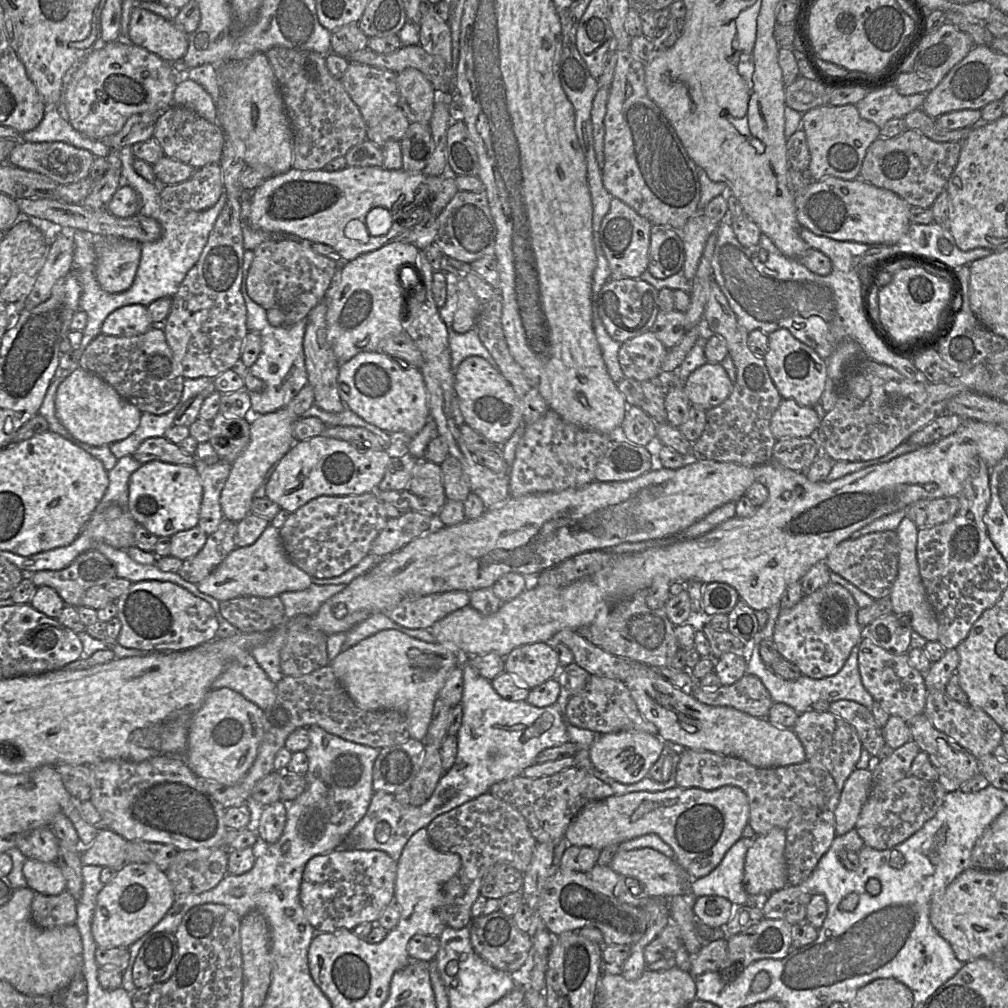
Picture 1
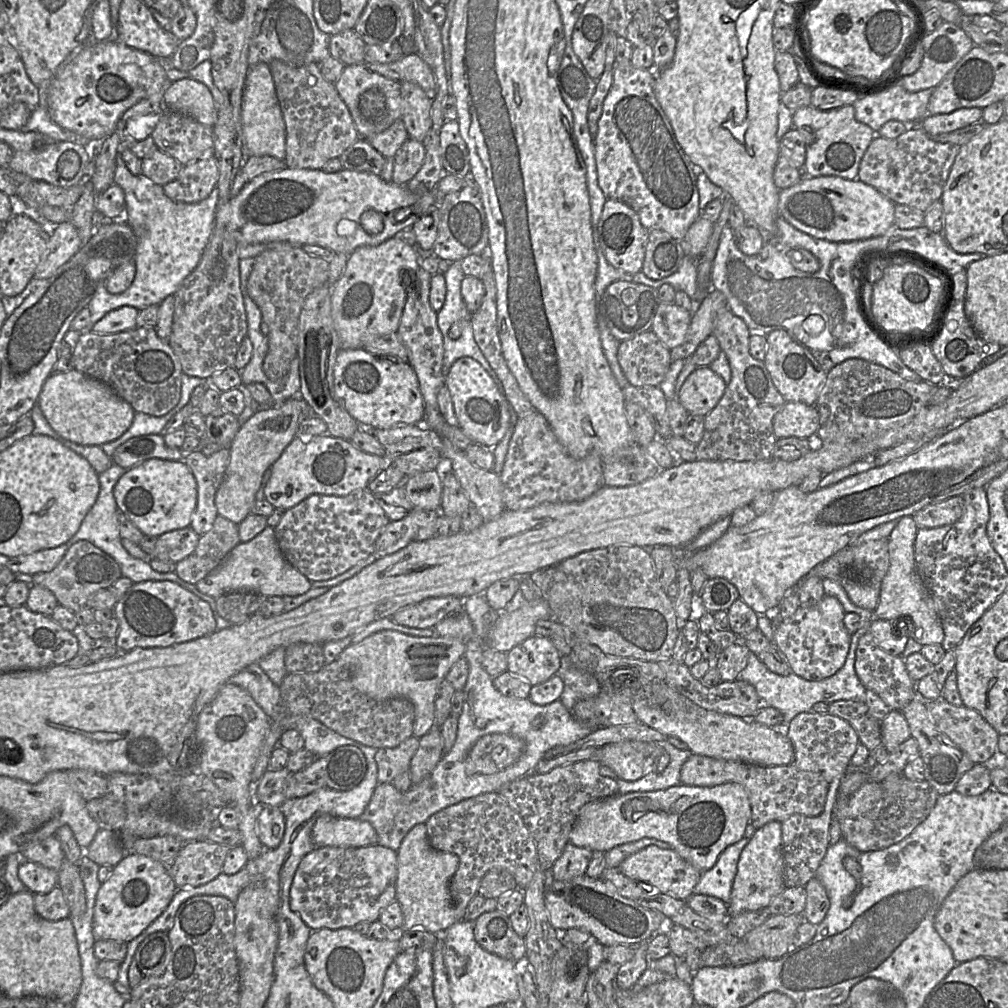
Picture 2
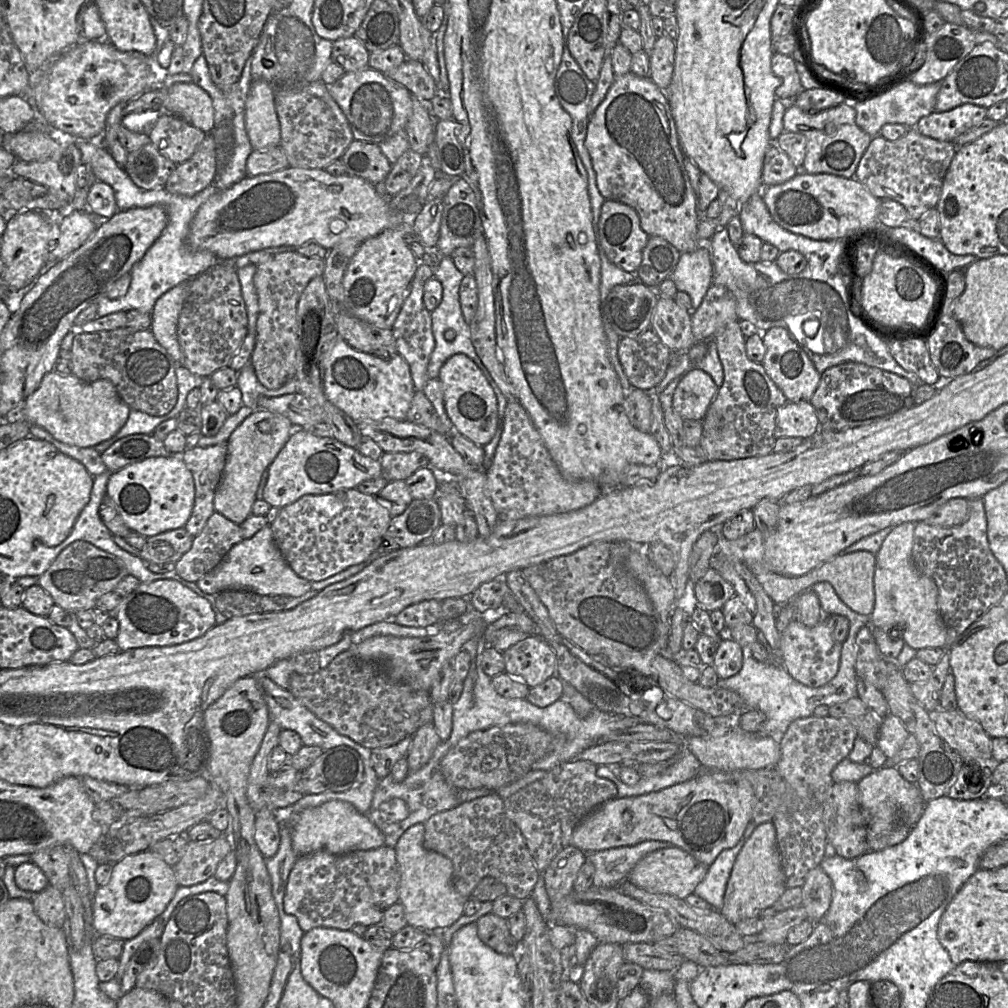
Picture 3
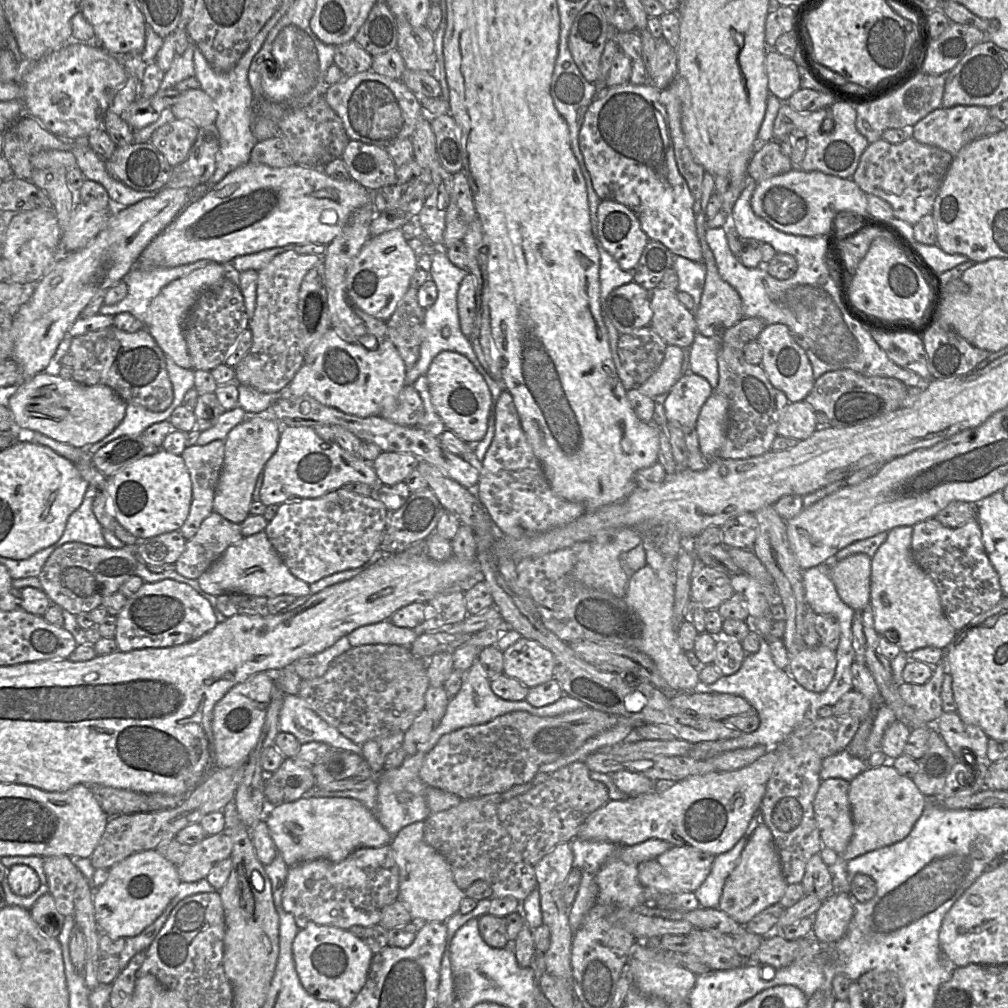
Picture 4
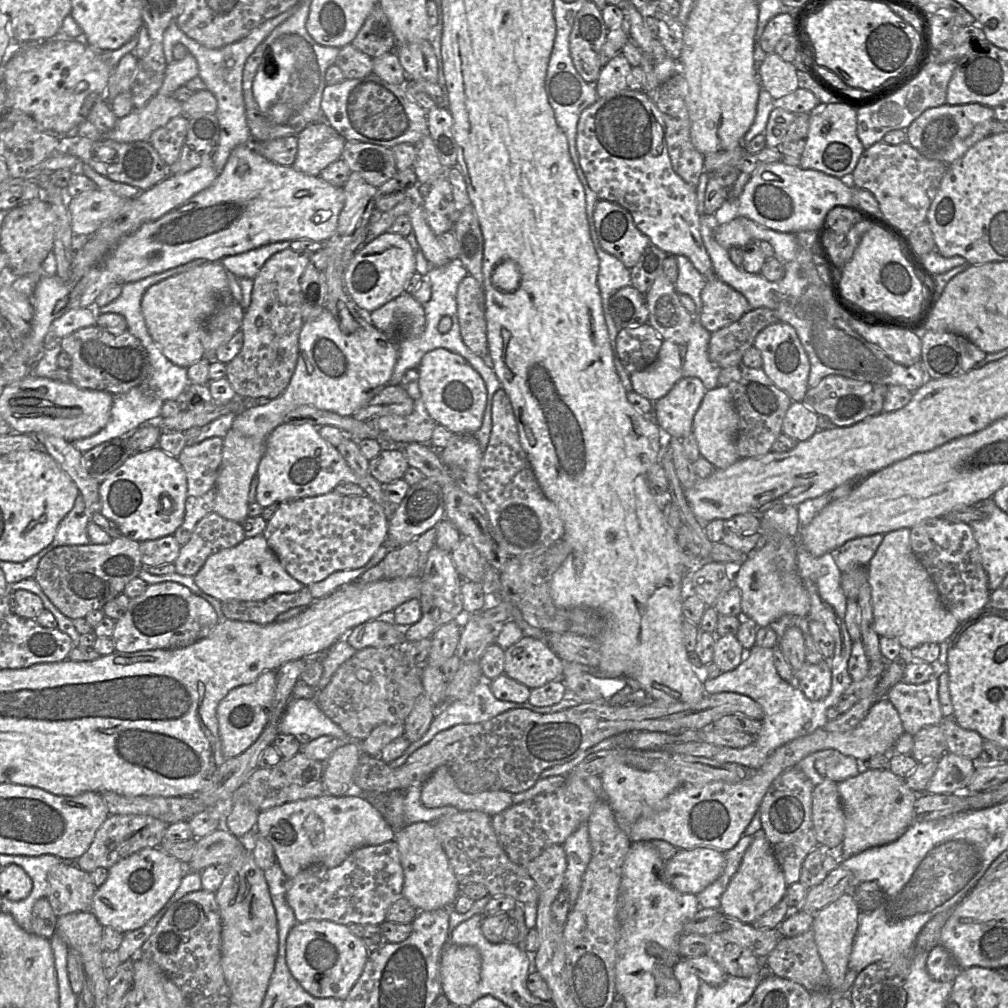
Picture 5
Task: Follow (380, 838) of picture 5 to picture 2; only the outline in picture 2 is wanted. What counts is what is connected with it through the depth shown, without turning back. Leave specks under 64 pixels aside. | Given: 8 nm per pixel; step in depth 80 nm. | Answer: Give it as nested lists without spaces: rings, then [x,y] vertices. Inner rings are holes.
[[[322,815],[313,826],[312,839],[317,848],[353,849],[377,844],[378,834],[369,822],[359,818]]]

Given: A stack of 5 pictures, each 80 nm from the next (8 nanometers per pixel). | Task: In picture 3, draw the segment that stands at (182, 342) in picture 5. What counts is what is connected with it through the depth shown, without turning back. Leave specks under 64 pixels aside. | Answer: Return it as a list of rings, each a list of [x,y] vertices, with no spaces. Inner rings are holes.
[[[189,280],[171,288],[157,299],[151,312],[149,329],[156,341],[177,363],[182,363],[182,352],[177,337],[177,322],[188,290]]]

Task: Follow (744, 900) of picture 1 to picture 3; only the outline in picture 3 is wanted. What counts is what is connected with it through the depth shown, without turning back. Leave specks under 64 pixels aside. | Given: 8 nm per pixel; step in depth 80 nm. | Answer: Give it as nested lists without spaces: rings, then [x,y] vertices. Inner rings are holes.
[[[742,836],[738,844],[722,851],[708,867],[705,878],[697,885],[694,893],[719,911],[723,905],[724,895],[736,858],[747,839]]]

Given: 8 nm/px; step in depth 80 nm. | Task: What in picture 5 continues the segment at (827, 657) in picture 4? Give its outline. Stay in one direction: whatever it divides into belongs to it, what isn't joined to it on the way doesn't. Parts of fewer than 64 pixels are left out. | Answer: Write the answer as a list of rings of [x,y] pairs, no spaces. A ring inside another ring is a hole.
[[[827,659],[818,664],[805,662],[799,670],[793,671],[793,682],[811,701],[824,699],[830,692],[831,681],[832,672]]]

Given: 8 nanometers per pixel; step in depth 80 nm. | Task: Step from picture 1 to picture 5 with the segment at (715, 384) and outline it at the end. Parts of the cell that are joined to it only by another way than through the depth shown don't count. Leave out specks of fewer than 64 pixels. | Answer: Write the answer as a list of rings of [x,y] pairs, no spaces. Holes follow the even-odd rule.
[[[682,377],[653,405],[653,418],[665,437],[682,439],[692,432],[693,418],[707,392],[696,377]]]

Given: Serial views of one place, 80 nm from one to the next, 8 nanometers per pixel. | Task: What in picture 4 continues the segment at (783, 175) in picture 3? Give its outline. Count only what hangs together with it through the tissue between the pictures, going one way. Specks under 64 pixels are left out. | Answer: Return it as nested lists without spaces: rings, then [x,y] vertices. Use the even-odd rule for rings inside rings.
[[[776,140],[767,142],[750,159],[747,173],[756,183],[792,170],[792,162]]]

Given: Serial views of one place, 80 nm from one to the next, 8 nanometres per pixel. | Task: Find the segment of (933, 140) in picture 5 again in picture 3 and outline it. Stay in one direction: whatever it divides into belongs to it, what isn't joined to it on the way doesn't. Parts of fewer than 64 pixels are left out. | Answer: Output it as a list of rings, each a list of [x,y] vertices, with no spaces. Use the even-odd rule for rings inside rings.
[[[966,103],[945,112],[933,111],[920,118],[915,127],[924,136],[952,142],[967,129],[987,118],[987,109]]]

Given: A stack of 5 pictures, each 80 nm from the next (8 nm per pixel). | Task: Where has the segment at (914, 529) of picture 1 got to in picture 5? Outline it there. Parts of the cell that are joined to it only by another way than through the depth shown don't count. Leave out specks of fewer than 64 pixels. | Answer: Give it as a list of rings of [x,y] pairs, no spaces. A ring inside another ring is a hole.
[[[901,528],[884,535],[884,538],[868,564],[868,582],[871,586],[874,629],[880,637],[897,640],[912,650],[926,642],[940,644],[950,638],[959,626],[959,621],[945,608],[931,575],[911,549],[909,528]]]

